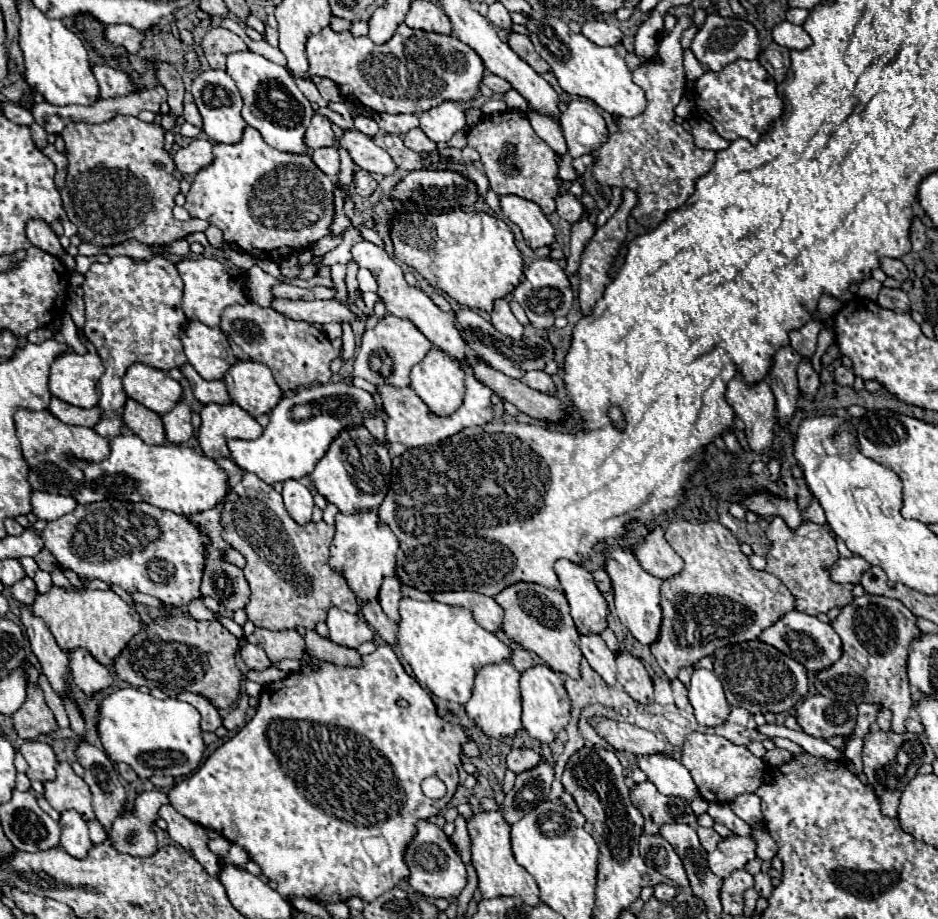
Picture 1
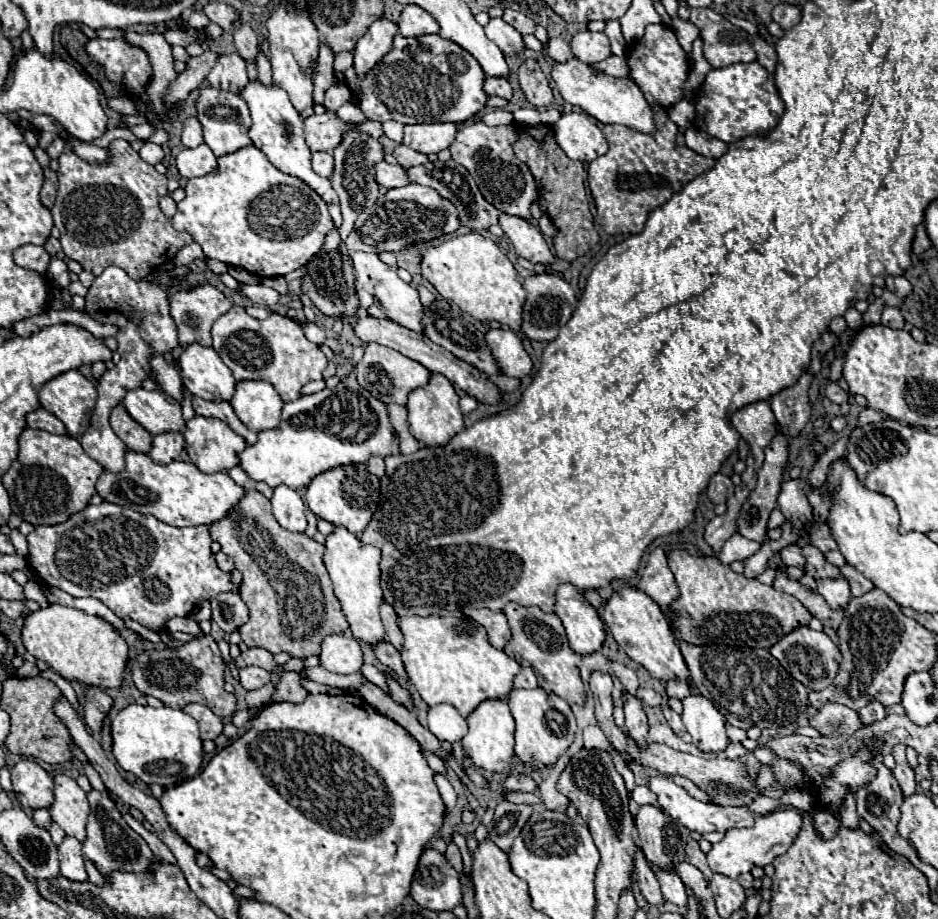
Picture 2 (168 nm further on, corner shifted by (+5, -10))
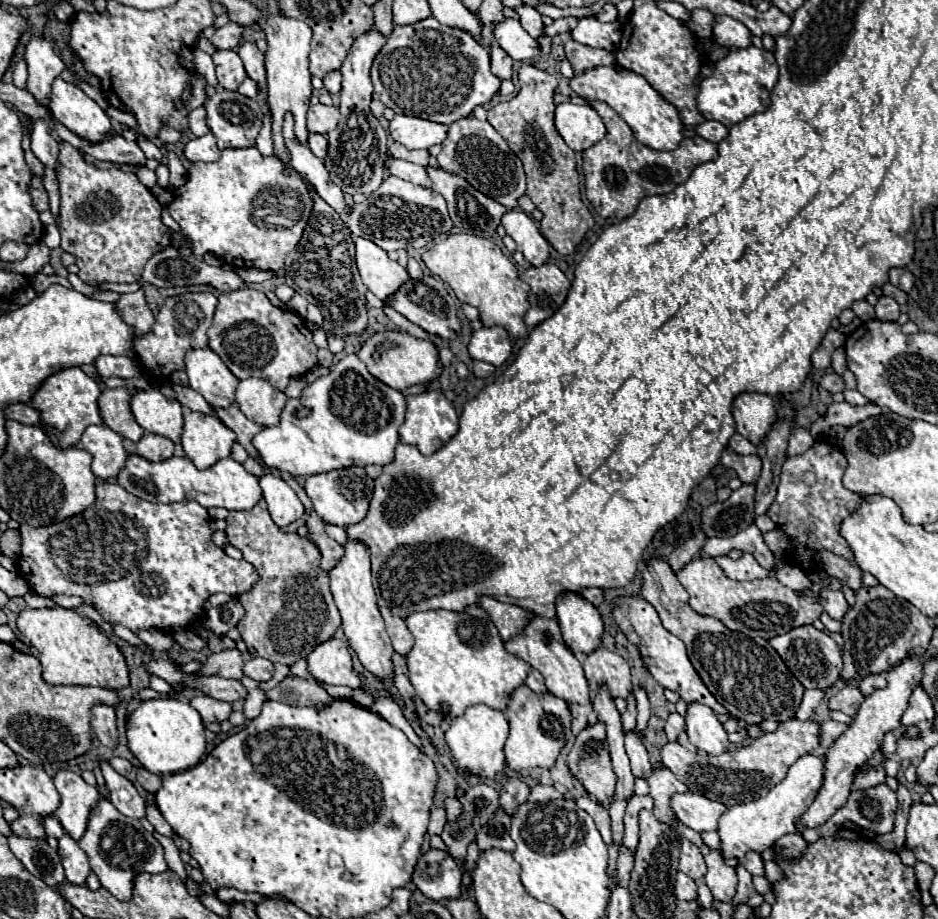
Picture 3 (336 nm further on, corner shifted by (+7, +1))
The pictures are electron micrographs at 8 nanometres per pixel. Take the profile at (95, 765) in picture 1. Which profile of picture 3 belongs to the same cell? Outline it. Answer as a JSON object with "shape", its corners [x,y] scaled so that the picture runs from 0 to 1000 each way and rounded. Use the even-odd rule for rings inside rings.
{"shape":[[[106,869],[97,880],[95,896],[91,909],[84,913],[84,922],[93,928],[99,950],[106,954],[108,963],[118,970],[125,978],[140,978],[142,954],[150,948],[155,950],[174,950],[178,948],[178,939],[174,935],[174,922],[170,915],[152,904],[144,891],[129,887],[120,874],[114,869]]]}

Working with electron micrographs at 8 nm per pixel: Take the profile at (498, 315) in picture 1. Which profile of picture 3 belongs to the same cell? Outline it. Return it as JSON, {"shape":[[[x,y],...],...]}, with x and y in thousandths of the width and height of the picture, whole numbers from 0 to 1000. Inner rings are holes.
{"shape":[[[515,356],[504,362],[500,373],[500,386],[504,391],[534,399],[547,384],[547,375],[541,358],[536,356]]]}

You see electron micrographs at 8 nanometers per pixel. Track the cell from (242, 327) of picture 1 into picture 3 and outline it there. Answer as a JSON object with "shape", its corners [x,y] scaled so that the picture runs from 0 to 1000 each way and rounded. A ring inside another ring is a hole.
{"shape":[[[253,314],[233,321],[227,354],[221,360],[223,378],[238,391],[253,412],[276,410],[304,425],[312,410],[325,408],[338,397],[338,375],[325,349],[304,334],[287,330],[280,317]]]}

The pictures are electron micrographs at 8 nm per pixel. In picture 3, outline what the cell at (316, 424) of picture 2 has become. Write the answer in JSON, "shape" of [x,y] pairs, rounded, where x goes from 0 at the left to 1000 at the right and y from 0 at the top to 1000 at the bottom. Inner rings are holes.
{"shape":[[[378,384],[368,386],[351,408],[340,410],[332,419],[327,419],[317,434],[306,434],[306,441],[300,449],[300,458],[293,465],[283,465],[270,476],[270,486],[276,491],[283,508],[295,510],[297,515],[308,515],[312,519],[319,517],[336,517],[349,515],[355,510],[372,508],[372,506],[413,506],[419,502],[421,486],[425,482],[425,465],[432,458],[432,432],[408,419],[400,412],[389,397],[383,393]]]}

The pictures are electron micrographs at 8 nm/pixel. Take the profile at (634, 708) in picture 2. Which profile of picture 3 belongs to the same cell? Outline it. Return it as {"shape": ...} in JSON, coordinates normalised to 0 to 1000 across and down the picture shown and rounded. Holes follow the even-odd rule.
{"shape":[[[677,793],[666,798],[666,815],[673,826],[673,837],[677,845],[692,845],[694,843],[694,830],[692,830],[692,819],[686,811],[686,802],[677,800]]]}

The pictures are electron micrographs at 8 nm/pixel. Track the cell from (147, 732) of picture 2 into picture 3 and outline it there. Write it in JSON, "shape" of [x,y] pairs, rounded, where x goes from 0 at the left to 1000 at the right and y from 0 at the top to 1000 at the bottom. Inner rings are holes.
{"shape":[[[170,758],[150,765],[135,780],[133,802],[138,817],[148,826],[150,835],[165,843],[204,837],[219,822],[219,798],[214,778],[201,765],[182,758]]]}

